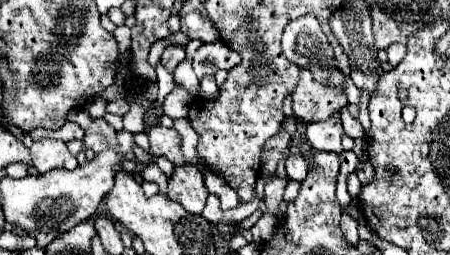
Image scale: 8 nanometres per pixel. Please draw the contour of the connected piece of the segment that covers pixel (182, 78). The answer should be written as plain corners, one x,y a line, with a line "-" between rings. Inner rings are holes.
184,59
176,69
174,69
174,83
176,85
182,85
188,93
192,95
198,95
198,83
200,79
194,75
192,71
192,61
190,59

